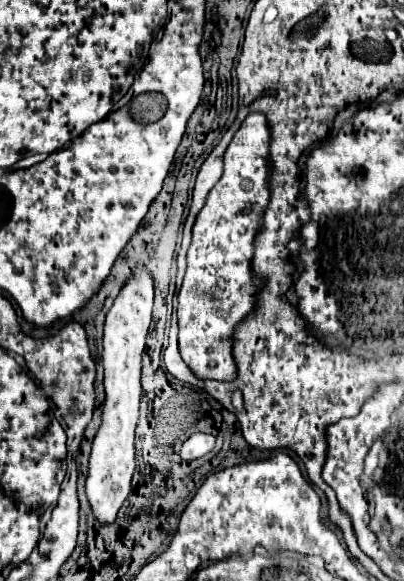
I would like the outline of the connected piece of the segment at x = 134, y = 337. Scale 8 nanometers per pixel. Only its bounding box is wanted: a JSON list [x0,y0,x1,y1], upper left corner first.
[87,269,153,523]

